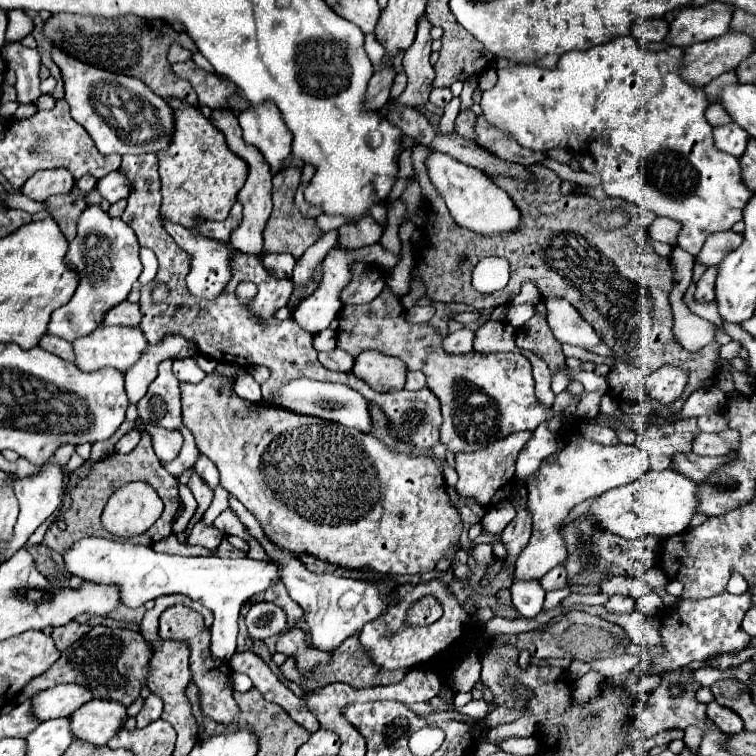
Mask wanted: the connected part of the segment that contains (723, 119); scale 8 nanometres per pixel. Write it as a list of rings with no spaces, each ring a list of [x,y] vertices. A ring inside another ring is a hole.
[[[711,104],[707,108],[705,116],[707,116],[709,124],[713,124],[713,126],[723,126],[723,124],[731,124],[733,122],[733,118],[727,114],[727,110],[721,104]]]

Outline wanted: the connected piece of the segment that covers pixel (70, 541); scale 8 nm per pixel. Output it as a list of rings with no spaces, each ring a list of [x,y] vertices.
[[[143,434],[141,436],[141,442],[137,444],[137,448],[133,448],[129,454],[111,454],[99,462],[93,464],[91,472],[87,474],[87,478],[83,478],[71,492],[71,498],[73,498],[73,504],[69,508],[69,512],[63,516],[67,528],[65,530],[59,530],[55,524],[49,526],[49,530],[45,532],[45,538],[43,538],[43,544],[45,546],[51,546],[53,550],[57,550],[59,554],[65,554],[65,550],[69,550],[77,540],[85,538],[85,536],[93,536],[93,538],[111,538],[111,534],[101,526],[99,518],[101,518],[101,512],[109,500],[109,496],[119,488],[123,486],[123,480],[145,480],[147,484],[151,484],[159,498],[163,500],[165,504],[165,510],[161,514],[161,518],[147,530],[143,532],[141,536],[137,536],[133,540],[133,544],[143,544],[143,546],[151,546],[153,542],[159,542],[161,538],[167,538],[171,534],[171,520],[173,516],[177,514],[179,506],[181,506],[181,500],[179,500],[179,482],[175,476],[171,476],[161,460],[155,456],[153,452],[153,442],[151,442],[151,436],[149,434]]]

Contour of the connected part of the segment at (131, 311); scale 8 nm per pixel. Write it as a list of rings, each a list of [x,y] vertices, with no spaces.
[[[121,302],[117,306],[113,306],[111,310],[107,310],[107,314],[103,316],[101,326],[137,326],[141,322],[141,312],[139,312],[139,304],[131,304],[131,302]]]

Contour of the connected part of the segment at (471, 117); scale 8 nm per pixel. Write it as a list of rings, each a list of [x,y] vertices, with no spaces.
[[[461,110],[457,120],[455,120],[455,130],[457,134],[469,138],[469,140],[475,140],[475,134],[473,134],[473,122],[475,122],[475,114],[469,112],[469,110]]]

